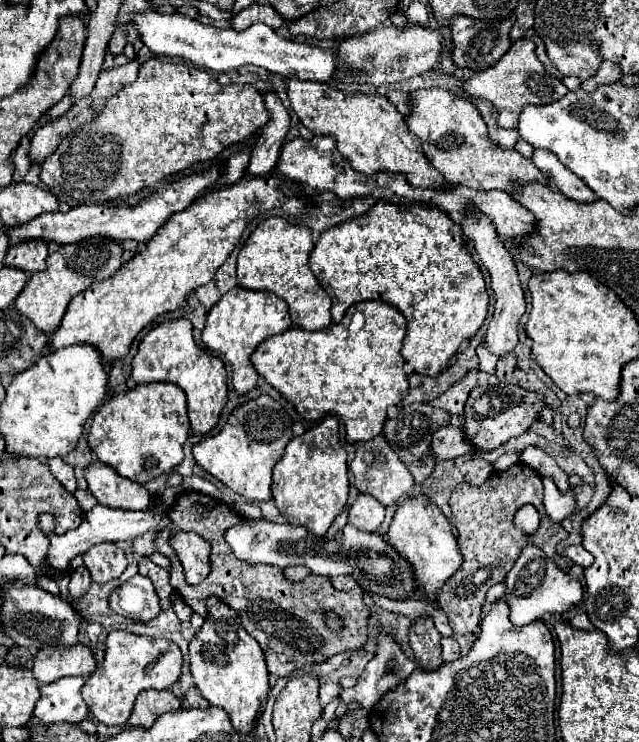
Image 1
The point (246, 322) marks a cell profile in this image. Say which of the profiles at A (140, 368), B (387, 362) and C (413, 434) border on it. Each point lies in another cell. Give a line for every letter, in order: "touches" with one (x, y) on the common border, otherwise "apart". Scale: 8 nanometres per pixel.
A: touches (215, 353)
B: touches (259, 345)
C: apart

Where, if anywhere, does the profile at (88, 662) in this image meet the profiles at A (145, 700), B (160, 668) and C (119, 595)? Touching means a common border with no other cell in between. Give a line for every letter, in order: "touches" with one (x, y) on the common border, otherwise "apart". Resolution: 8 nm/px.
A: apart
B: touches (93, 671)
C: apart

